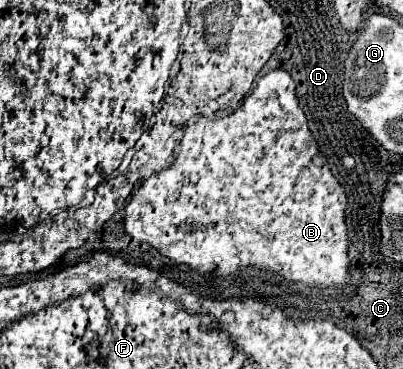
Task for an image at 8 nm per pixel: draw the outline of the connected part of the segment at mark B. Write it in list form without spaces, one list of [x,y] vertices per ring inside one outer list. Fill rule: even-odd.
[[[287,69],[269,71],[267,75],[263,75],[257,81],[253,91],[241,103],[241,107],[237,107],[235,111],[231,111],[229,115],[223,115],[219,119],[201,117],[199,121],[189,125],[185,129],[185,135],[181,141],[181,151],[179,151],[175,163],[171,167],[159,171],[159,175],[155,173],[153,177],[143,181],[137,189],[133,189],[133,199],[125,207],[125,219],[123,219],[127,235],[131,235],[137,241],[145,241],[145,243],[153,245],[163,255],[171,255],[173,261],[185,263],[191,269],[204,274],[211,272],[217,277],[229,277],[233,273],[239,273],[245,267],[257,267],[263,271],[277,273],[287,281],[303,283],[307,287],[345,287],[349,283],[347,275],[349,275],[349,265],[351,265],[349,253],[347,253],[349,239],[347,239],[347,223],[345,223],[347,193],[345,193],[343,185],[333,177],[333,173],[327,165],[327,159],[319,151],[319,147],[309,131],[309,125],[307,125],[303,107],[299,105],[295,89],[297,89],[297,83],[293,81],[293,77]]]

